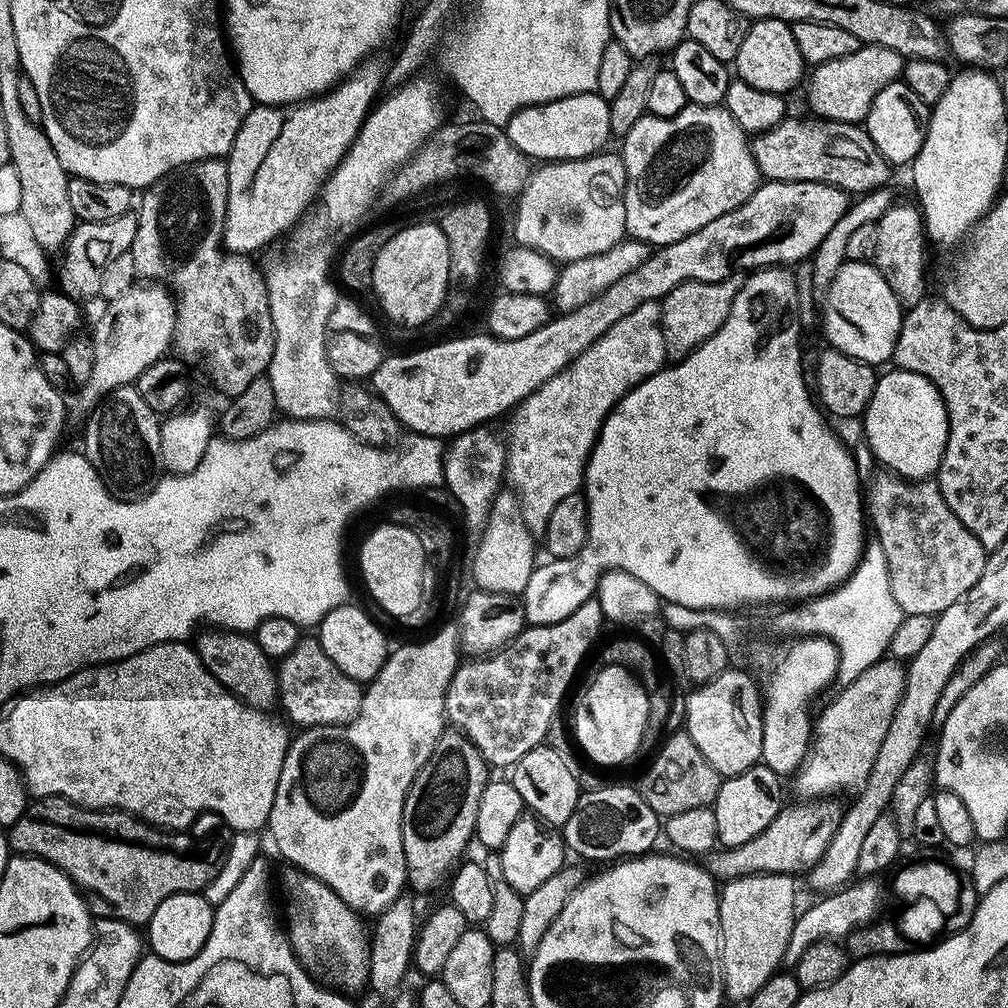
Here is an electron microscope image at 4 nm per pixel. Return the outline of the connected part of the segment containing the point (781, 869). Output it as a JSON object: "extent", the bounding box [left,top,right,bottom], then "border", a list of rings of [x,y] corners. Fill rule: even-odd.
{"extent":[706,798,841,882],"border":[[[828,798],[804,800],[781,807],[780,813],[758,834],[758,838],[750,838],[750,842],[742,842],[742,846],[733,848],[721,847],[713,850],[706,857],[706,869],[717,882],[736,880],[739,876],[757,876],[758,874],[782,874],[795,877],[796,872],[807,873],[822,858],[826,846],[830,846],[830,838],[840,825],[841,809],[832,805]]]}

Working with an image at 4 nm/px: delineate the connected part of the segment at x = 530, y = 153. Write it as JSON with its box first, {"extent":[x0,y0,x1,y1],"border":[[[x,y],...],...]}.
{"extent":[506,92,612,161],"border":[[[595,92],[574,94],[545,104],[532,104],[508,119],[506,131],[510,142],[514,142],[514,146],[518,146],[518,150],[533,161],[581,160],[596,155],[610,140],[612,127],[608,106],[609,101]]]}

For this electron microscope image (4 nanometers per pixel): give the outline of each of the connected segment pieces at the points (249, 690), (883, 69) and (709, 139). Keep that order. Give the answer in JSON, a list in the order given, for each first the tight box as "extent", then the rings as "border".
[{"extent":[194,631,278,710],"border":[[[204,631],[195,637],[197,640],[194,640],[194,647],[202,666],[212,675],[212,678],[227,692],[244,701],[247,707],[268,710],[271,704],[275,705],[278,700],[277,669],[273,661],[269,660],[266,654],[262,654],[258,642],[251,635],[239,632]]]},{"extent":[807,44,905,124],"border":[[[865,44],[854,50],[854,54],[846,54],[846,58],[817,64],[811,69],[807,81],[808,104],[821,120],[848,120],[852,124],[860,124],[867,121],[870,106],[874,98],[878,98],[878,90],[901,79],[905,63],[905,57],[886,46]]]},{"extent":[622,104,762,246],"border":[[[689,104],[687,108],[682,109],[681,112],[674,114],[670,118],[645,114],[641,120],[634,122],[634,126],[630,126],[630,130],[622,137],[622,144],[624,144],[622,155],[626,166],[626,186],[624,187],[626,226],[624,231],[631,239],[641,240],[653,246],[673,244],[698,230],[702,230],[702,226],[706,226],[706,222],[714,222],[714,218],[718,218],[722,214],[742,206],[742,202],[746,202],[746,198],[750,198],[750,194],[754,194],[754,190],[759,188],[762,183],[762,177],[752,153],[749,133],[744,132],[742,126],[738,126],[738,122],[734,122],[734,118],[730,118],[730,114],[723,106]]]}]

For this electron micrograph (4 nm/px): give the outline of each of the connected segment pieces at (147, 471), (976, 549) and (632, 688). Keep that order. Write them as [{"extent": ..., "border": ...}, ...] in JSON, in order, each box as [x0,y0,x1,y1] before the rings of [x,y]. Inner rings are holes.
[{"extent":[82,386,161,498],"border":[[[129,386],[109,392],[91,409],[89,416],[92,417],[84,428],[82,451],[90,466],[94,466],[113,493],[127,494],[132,498],[145,495],[160,468],[158,438],[161,421],[157,413],[146,406],[136,387]]]},{"extent":[866,470,986,618],"border":[[[887,470],[872,480],[872,485],[866,488],[866,516],[870,528],[876,531],[875,543],[882,546],[882,554],[886,558],[886,566],[890,574],[890,594],[894,594],[894,602],[904,611],[905,616],[922,614],[933,618],[939,616],[946,606],[958,602],[978,582],[984,569],[986,550],[978,538],[946,506],[946,498],[942,498],[939,483],[935,479],[905,480]]]},{"extent":[576,664,649,764],"border":[[[610,664],[601,669],[576,704],[576,740],[580,743],[581,750],[596,764],[624,764],[639,750],[640,743],[644,740],[644,731],[649,731],[648,699],[639,679],[627,668]]]}]

